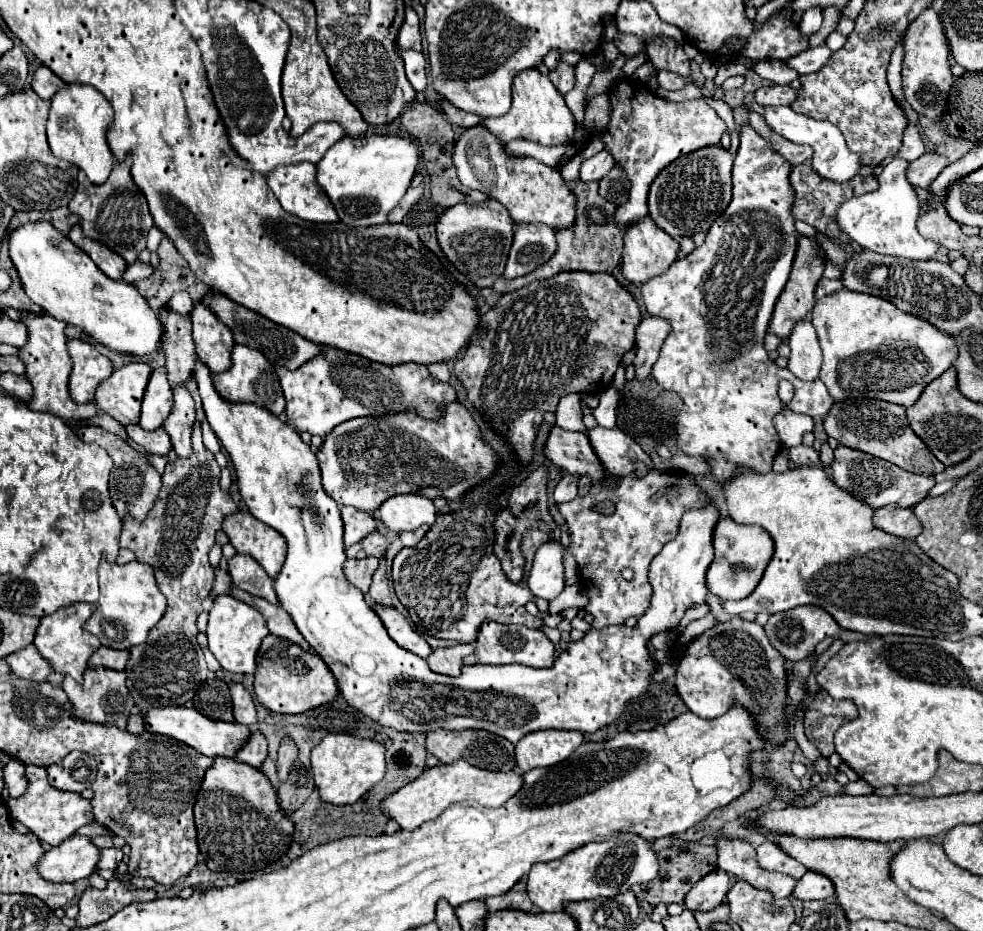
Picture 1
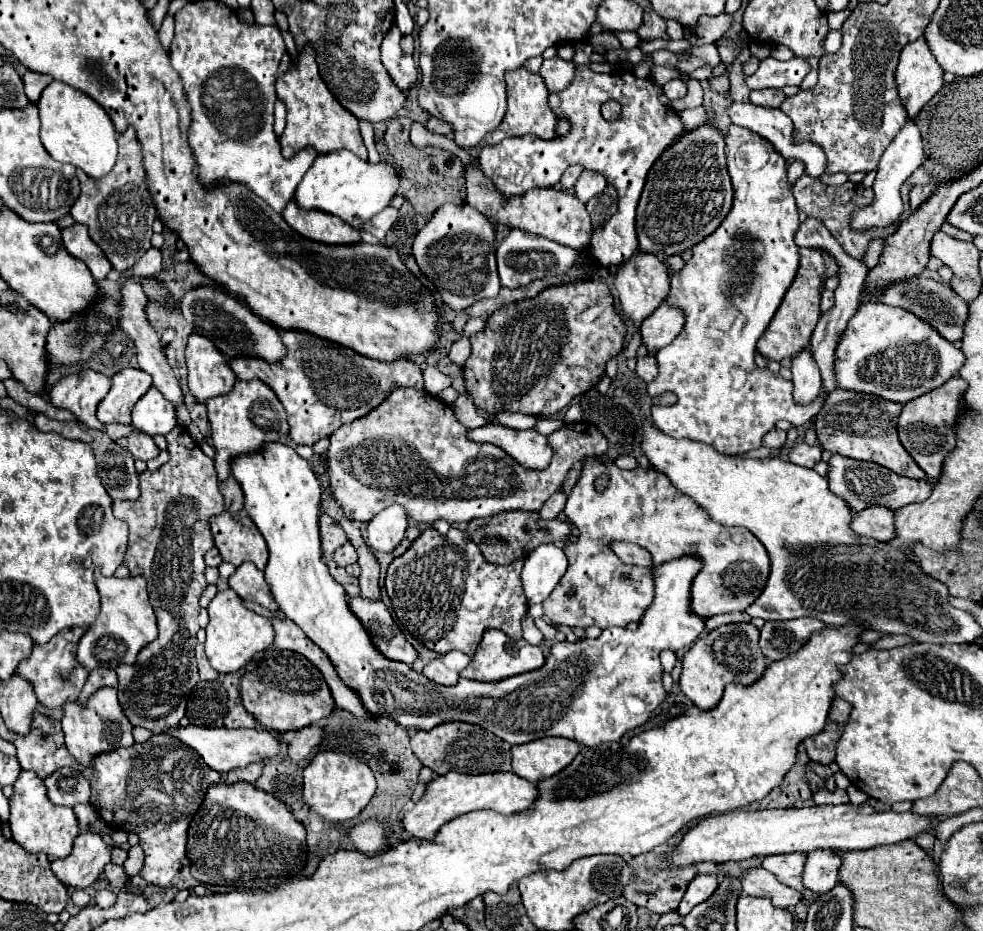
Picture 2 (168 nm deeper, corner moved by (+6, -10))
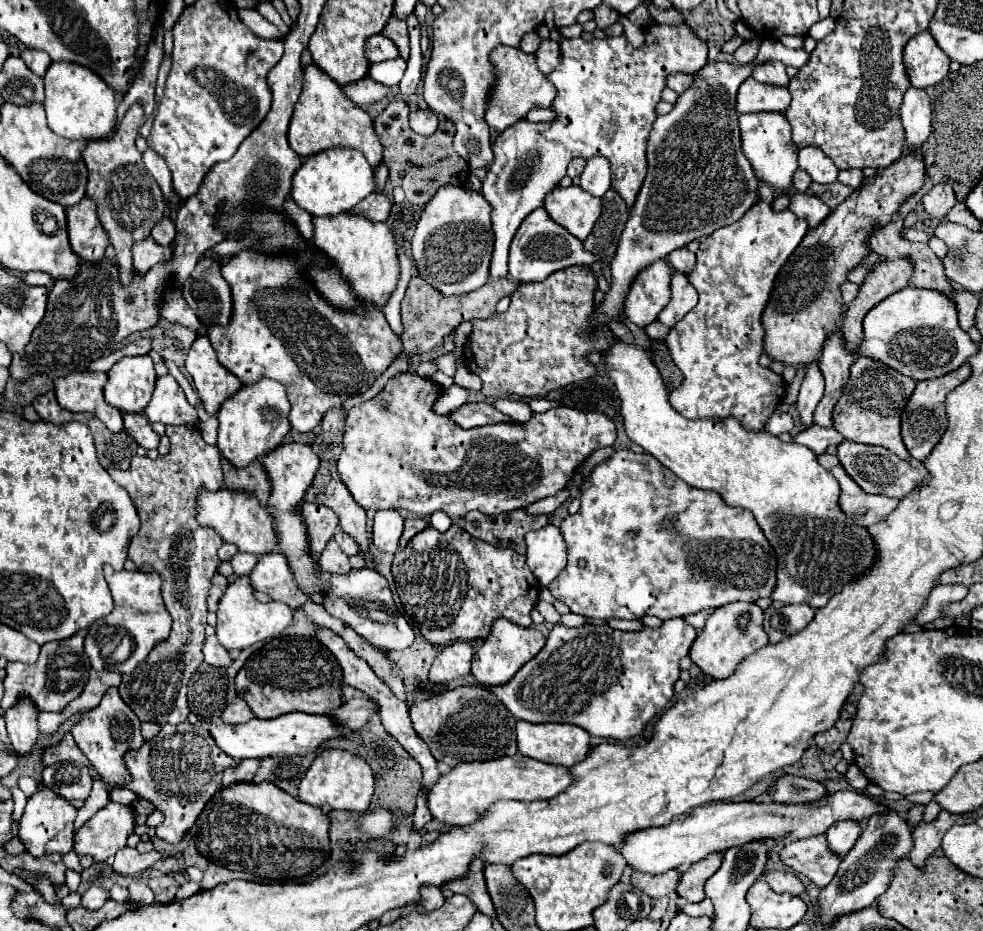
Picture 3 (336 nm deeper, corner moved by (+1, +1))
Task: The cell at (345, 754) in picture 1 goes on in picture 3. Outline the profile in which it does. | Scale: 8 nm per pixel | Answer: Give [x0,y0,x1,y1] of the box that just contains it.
[298,749,374,813]

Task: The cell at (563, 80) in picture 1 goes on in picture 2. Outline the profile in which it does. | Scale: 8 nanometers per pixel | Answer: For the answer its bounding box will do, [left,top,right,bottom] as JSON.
[539,56,575,92]

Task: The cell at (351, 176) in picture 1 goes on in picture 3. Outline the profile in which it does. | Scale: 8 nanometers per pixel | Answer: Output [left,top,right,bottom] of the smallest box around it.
[292,147,376,215]

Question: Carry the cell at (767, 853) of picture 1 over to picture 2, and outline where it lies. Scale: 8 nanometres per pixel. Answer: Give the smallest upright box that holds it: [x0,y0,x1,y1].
[763,854,817,900]

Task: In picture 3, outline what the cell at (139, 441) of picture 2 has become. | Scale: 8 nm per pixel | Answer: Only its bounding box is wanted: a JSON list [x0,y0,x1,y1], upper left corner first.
[124,413,158,449]

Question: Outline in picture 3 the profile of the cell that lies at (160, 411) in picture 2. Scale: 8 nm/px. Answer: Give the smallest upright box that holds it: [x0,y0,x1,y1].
[144,375,198,425]

